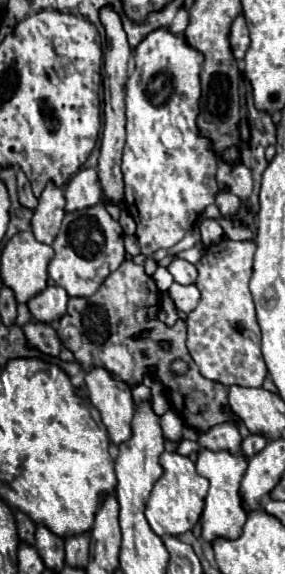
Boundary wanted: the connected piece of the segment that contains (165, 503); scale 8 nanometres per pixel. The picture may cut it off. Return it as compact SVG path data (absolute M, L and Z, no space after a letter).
M165 451L159 457L159 463L163 467L163 475L155 481L155 485L151 489L151 497L147 501L145 517L151 525L151 529L159 537L163 537L163 535L181 535L181 533L193 529L193 525L199 521L209 481L195 471L195 463L189 457Z

